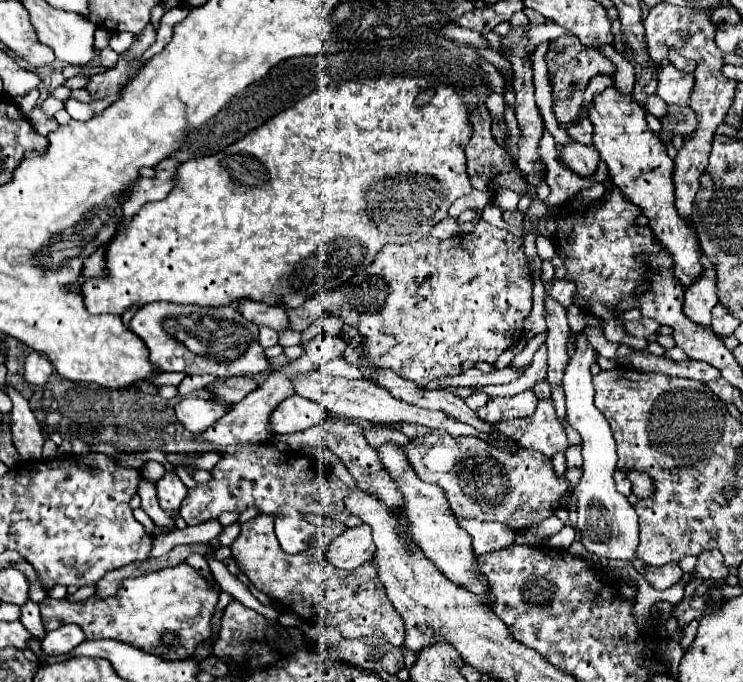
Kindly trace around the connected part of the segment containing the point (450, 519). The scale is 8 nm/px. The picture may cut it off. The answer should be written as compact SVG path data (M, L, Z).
M387 442L377 452L379 452L379 458L381 458L385 470L389 472L389 476L397 482L397 486L403 492L405 506L403 506L401 514L397 514L397 518L403 518L403 520L409 522L409 532L411 532L413 542L423 550L423 554L431 562L435 562L439 566L439 570L447 578L451 578L453 582L457 582L463 588L471 590L473 594L477 594L481 598L483 604L487 604L489 602L489 588L481 580L479 572L473 568L475 552L471 548L471 536L465 530L459 528L457 518L453 516L441 488L437 488L435 484L427 484L427 482L419 480L419 476L411 470L411 464L407 462L405 452L397 444Z

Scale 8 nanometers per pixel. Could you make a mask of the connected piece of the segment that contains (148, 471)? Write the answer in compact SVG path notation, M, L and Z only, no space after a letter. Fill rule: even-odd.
M146 461L142 468L142 475L145 479L153 484L165 474L166 470L163 465L155 461Z

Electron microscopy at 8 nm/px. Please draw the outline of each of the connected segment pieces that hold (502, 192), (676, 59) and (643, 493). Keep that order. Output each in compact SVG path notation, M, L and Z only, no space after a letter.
M499 186L494 195L494 203L497 204L502 211L513 211L517 208L520 198L520 194Z
M673 48L670 49L668 57L669 62L680 71L693 72L695 70L695 62L693 60L685 60L685 57L675 52Z
M627 472L627 478L633 484L633 494L637 498L647 498L653 492L653 480L645 472Z

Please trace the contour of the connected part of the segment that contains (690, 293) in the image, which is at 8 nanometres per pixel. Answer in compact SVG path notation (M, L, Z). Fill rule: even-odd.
M701 254L701 262L705 266L705 272L699 276L695 284L685 288L685 302L683 302L683 314L691 318L695 324L709 328L711 326L711 308L719 302L717 298L717 286L715 286L715 268L707 260L705 254Z

